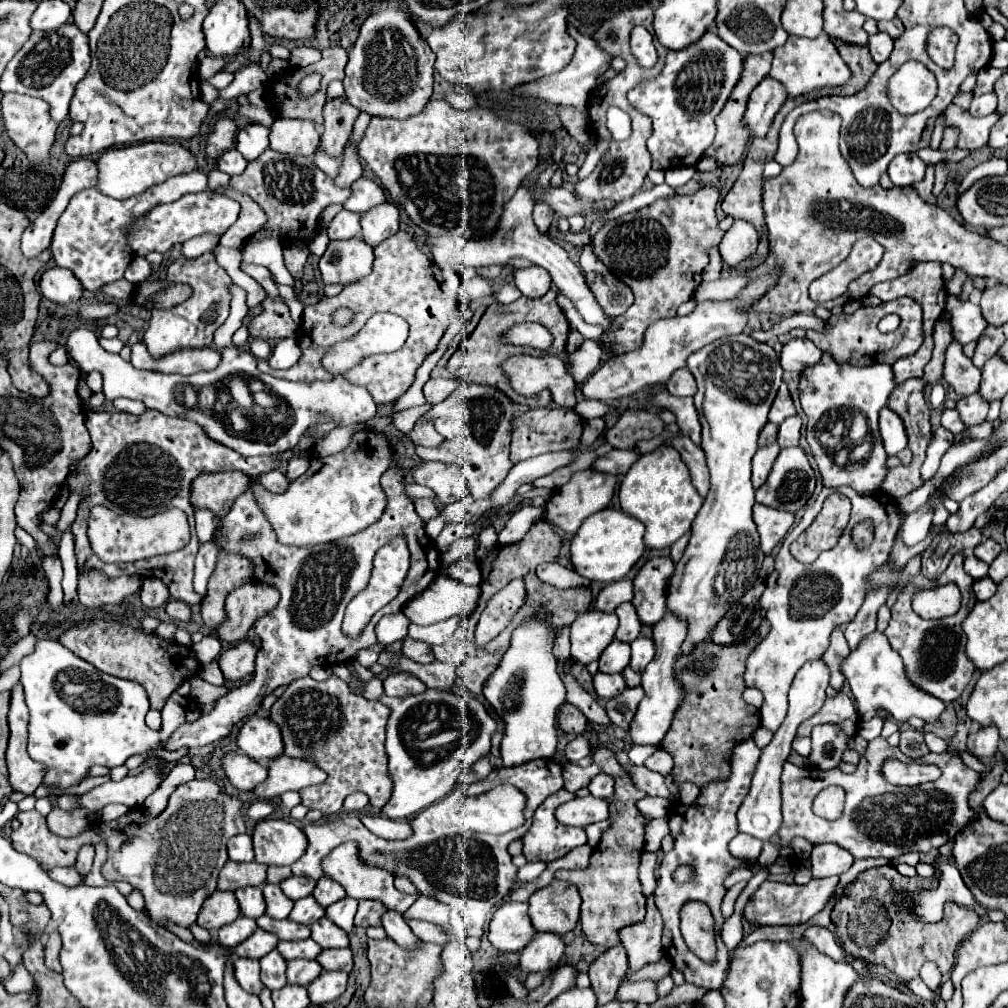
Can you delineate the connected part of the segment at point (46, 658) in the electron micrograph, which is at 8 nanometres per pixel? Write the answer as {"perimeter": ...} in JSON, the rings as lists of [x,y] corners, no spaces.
{"perimeter":[[[39,639],[35,651],[23,657],[21,661],[21,685],[25,689],[25,703],[29,707],[29,755],[33,761],[43,763],[47,773],[43,785],[67,789],[81,783],[93,765],[117,767],[123,765],[135,753],[157,751],[159,745],[167,739],[167,733],[151,731],[145,725],[145,715],[149,711],[149,699],[145,689],[135,681],[125,681],[111,677],[91,663],[83,661],[59,641]]]}

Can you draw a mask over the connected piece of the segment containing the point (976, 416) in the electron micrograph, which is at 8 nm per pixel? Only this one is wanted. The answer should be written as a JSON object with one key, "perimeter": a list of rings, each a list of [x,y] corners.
{"perimeter":[[[977,393],[967,395],[967,397],[957,401],[957,411],[959,411],[959,417],[961,417],[965,427],[981,425],[987,417],[987,409],[989,409],[989,405],[985,401],[979,401]]]}

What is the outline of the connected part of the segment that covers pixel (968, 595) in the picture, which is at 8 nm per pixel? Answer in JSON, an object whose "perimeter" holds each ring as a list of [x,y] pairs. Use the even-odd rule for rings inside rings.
{"perimeter":[[[957,553],[939,581],[930,583],[930,580],[922,574],[913,577],[909,585],[905,587],[905,591],[899,593],[897,603],[891,607],[891,621],[889,621],[889,627],[885,629],[885,635],[891,643],[891,647],[903,657],[903,663],[907,665],[907,675],[911,677],[911,681],[915,681],[915,685],[919,685],[921,689],[927,689],[927,693],[939,697],[945,703],[955,701],[963,693],[965,685],[969,683],[969,679],[975,671],[975,665],[971,665],[971,661],[967,661],[967,655],[965,655],[967,639],[965,639],[965,633],[961,631],[963,619],[969,615],[969,611],[977,603],[975,593],[971,589],[973,589],[973,579],[963,571],[963,555]],[[937,583],[939,585],[943,585],[943,583],[959,585],[959,589],[963,593],[963,605],[951,617],[939,619],[939,621],[925,621],[917,613],[913,613],[912,599],[918,591],[932,588]]]}

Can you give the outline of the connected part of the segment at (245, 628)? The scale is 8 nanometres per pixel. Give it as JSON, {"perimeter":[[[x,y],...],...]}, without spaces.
{"perimeter":[[[255,581],[231,591],[231,597],[227,597],[227,615],[231,617],[231,621],[227,621],[223,629],[219,629],[217,637],[233,645],[247,639],[249,629],[253,629],[255,625],[255,619],[275,609],[277,601],[277,589],[269,585],[259,585]]]}

